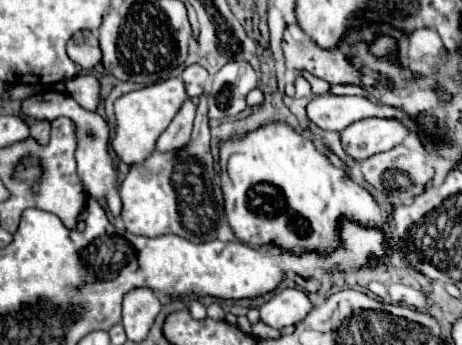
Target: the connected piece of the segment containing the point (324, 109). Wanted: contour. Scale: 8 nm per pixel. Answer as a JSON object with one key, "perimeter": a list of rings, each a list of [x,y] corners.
{"perimeter":[[[330,92],[314,96],[306,106],[306,114],[318,128],[334,132],[342,132],[344,128],[362,118],[396,116],[392,106],[380,106],[362,96],[336,96]]]}

